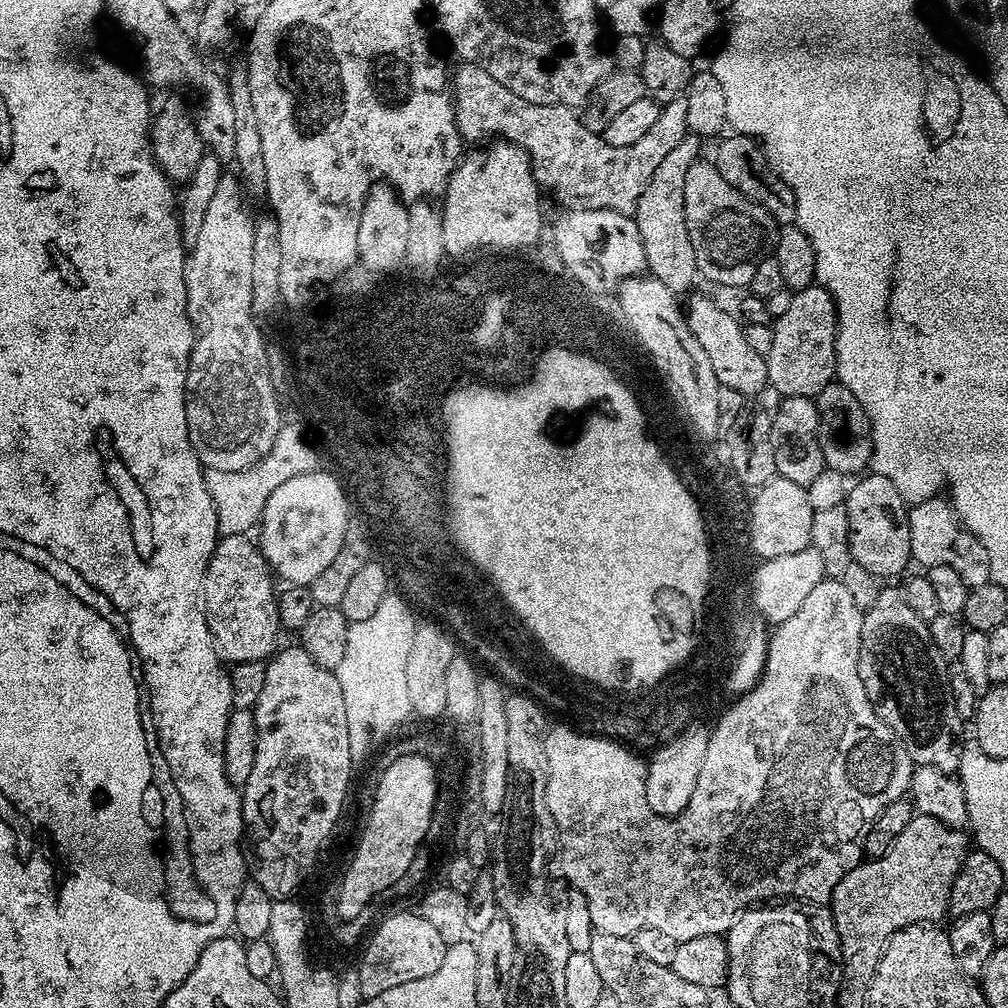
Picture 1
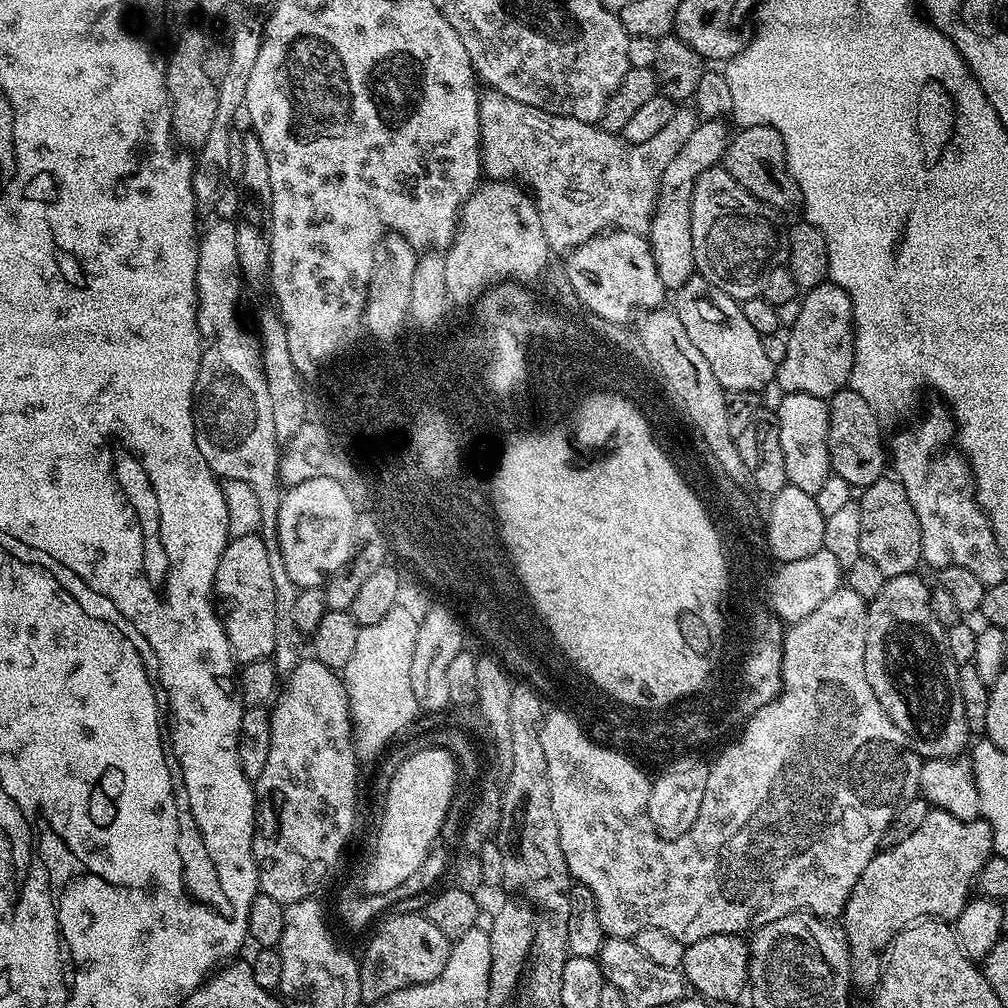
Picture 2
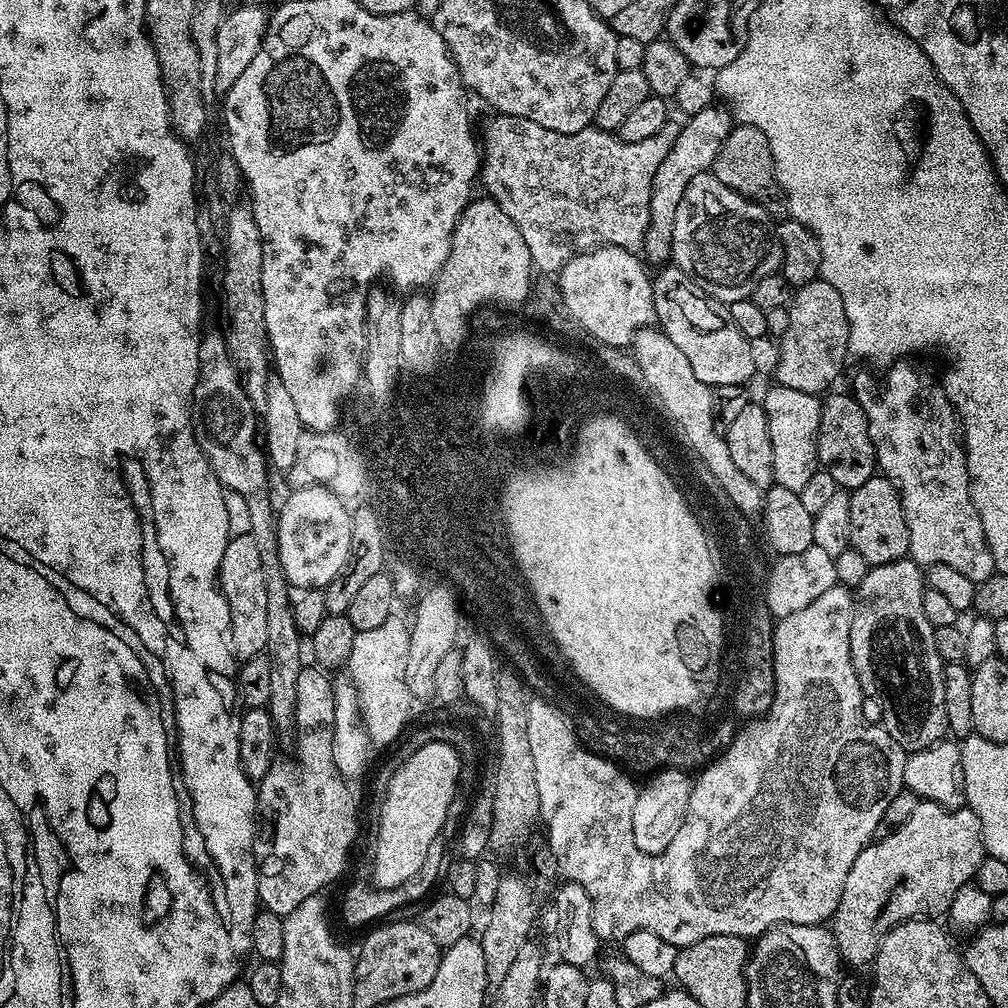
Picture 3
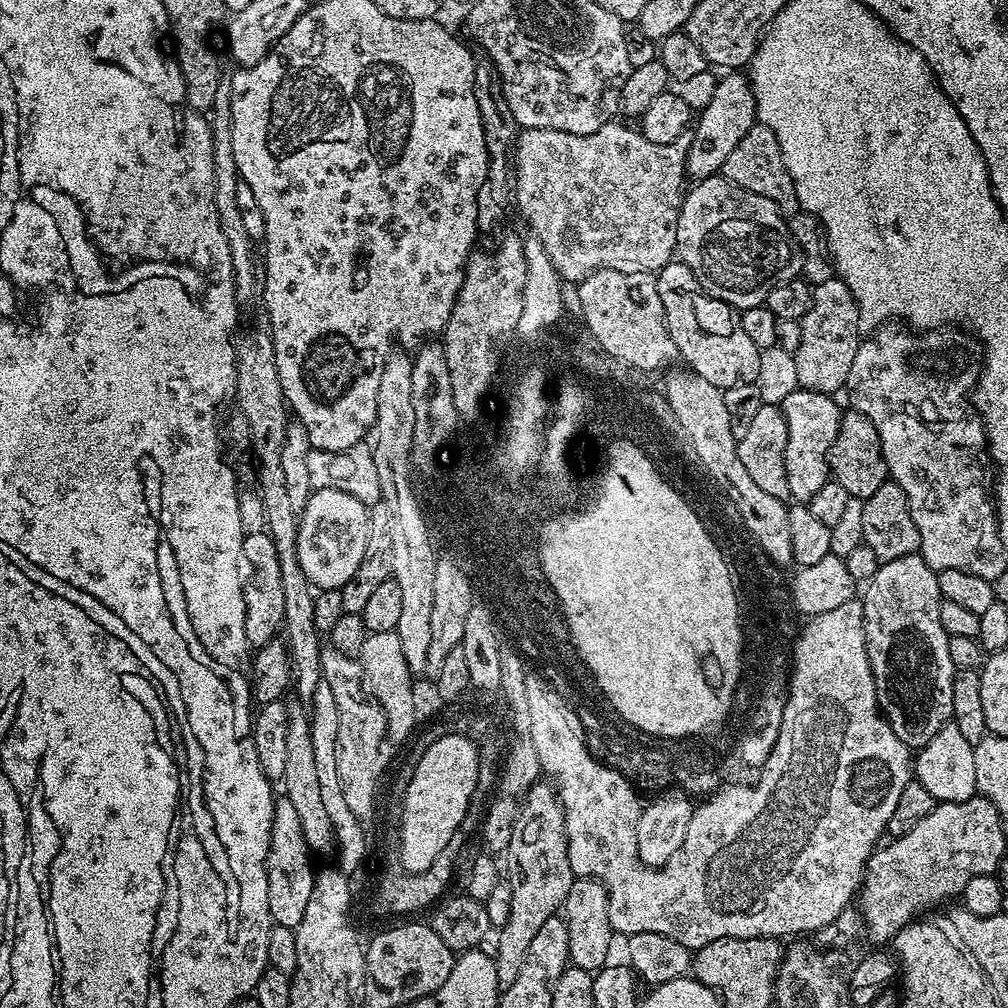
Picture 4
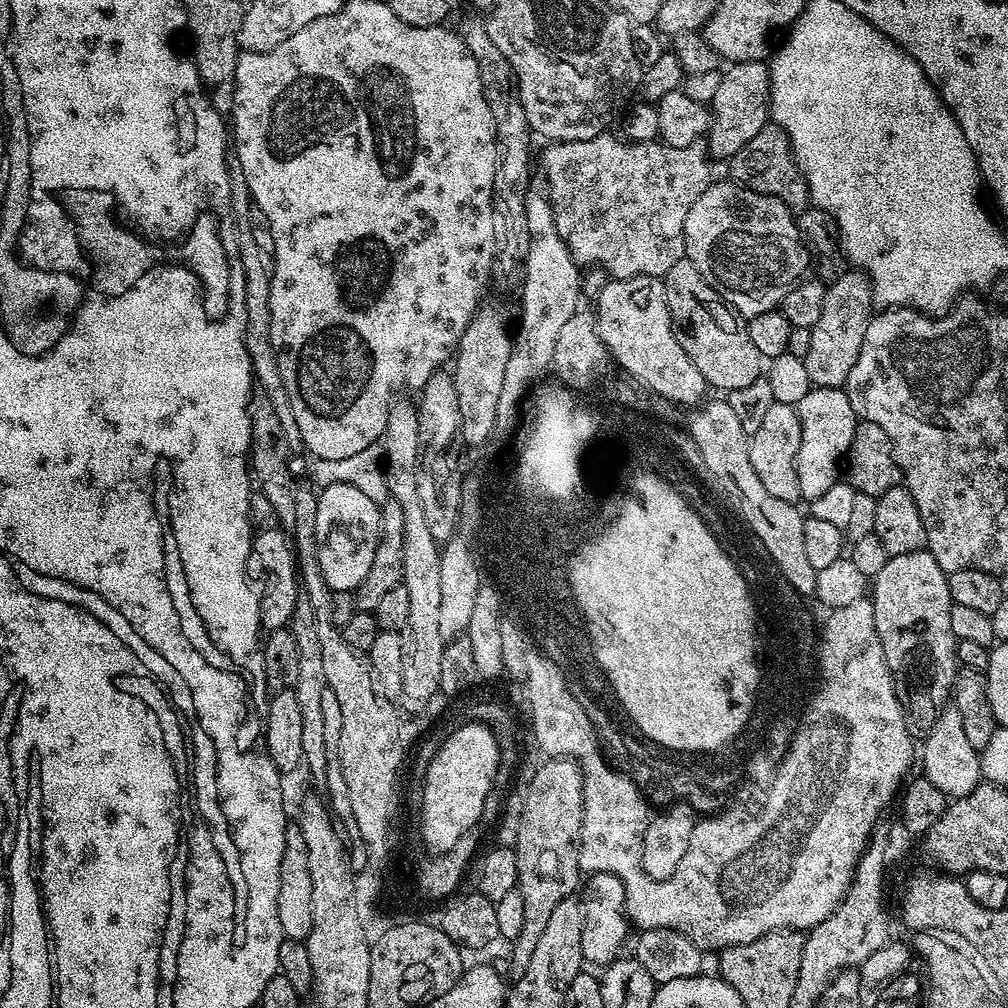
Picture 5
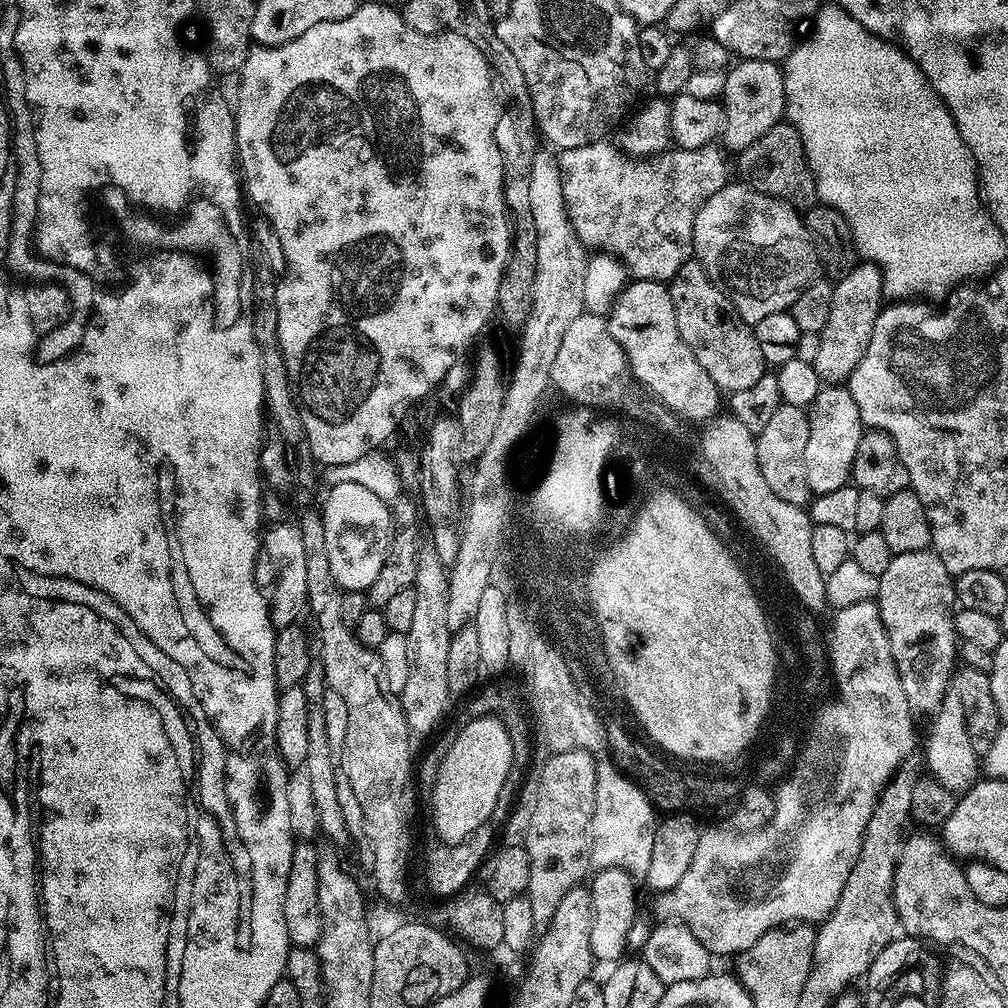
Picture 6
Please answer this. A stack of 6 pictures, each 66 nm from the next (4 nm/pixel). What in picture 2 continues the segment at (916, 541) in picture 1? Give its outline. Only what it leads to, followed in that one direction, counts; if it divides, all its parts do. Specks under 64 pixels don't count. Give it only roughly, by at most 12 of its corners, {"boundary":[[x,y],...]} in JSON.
{"boundary":[[932,408],[890,464],[933,570],[997,551],[956,421]]}

